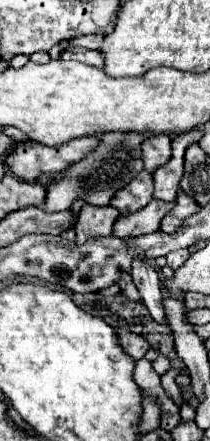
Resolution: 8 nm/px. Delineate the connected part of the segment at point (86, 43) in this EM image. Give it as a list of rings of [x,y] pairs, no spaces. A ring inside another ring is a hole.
[[[96,34],[96,36],[80,36],[80,38],[74,38],[74,46],[98,50],[100,44],[102,44],[102,38],[104,38],[102,34]]]

